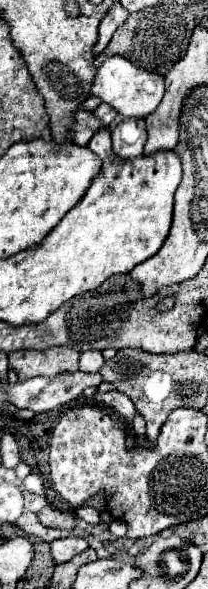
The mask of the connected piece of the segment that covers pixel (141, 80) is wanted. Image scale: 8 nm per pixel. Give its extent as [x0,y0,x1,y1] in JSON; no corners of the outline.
[92,58,164,118]

